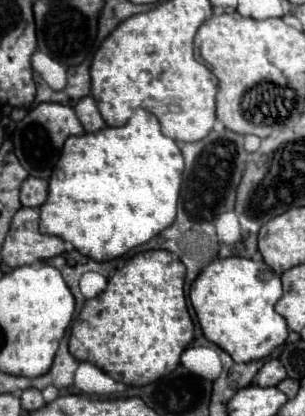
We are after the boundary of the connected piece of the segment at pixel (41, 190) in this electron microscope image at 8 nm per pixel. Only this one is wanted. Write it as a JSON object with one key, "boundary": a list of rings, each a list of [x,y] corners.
{"boundary":[[[28,177],[20,187],[20,201],[24,207],[40,207],[46,201],[48,183],[38,177]]]}

